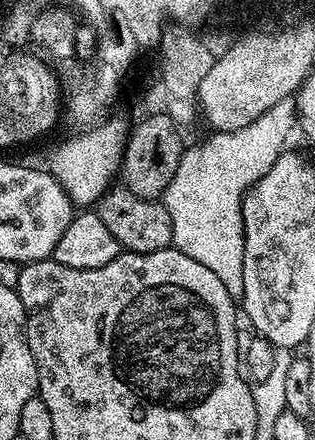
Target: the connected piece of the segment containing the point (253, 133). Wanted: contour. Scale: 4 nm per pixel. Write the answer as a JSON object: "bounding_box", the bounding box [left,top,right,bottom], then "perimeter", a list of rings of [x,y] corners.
{"bounding_box":[164,95,298,298],"perimeter":[[[295,95],[280,98],[248,126],[236,131],[214,132],[204,142],[189,145],[176,166],[172,182],[166,187],[164,203],[172,218],[173,247],[188,254],[188,258],[196,258],[200,266],[208,266],[235,298],[241,297],[244,286],[242,198],[285,152],[286,142],[298,124],[297,110]]]}

